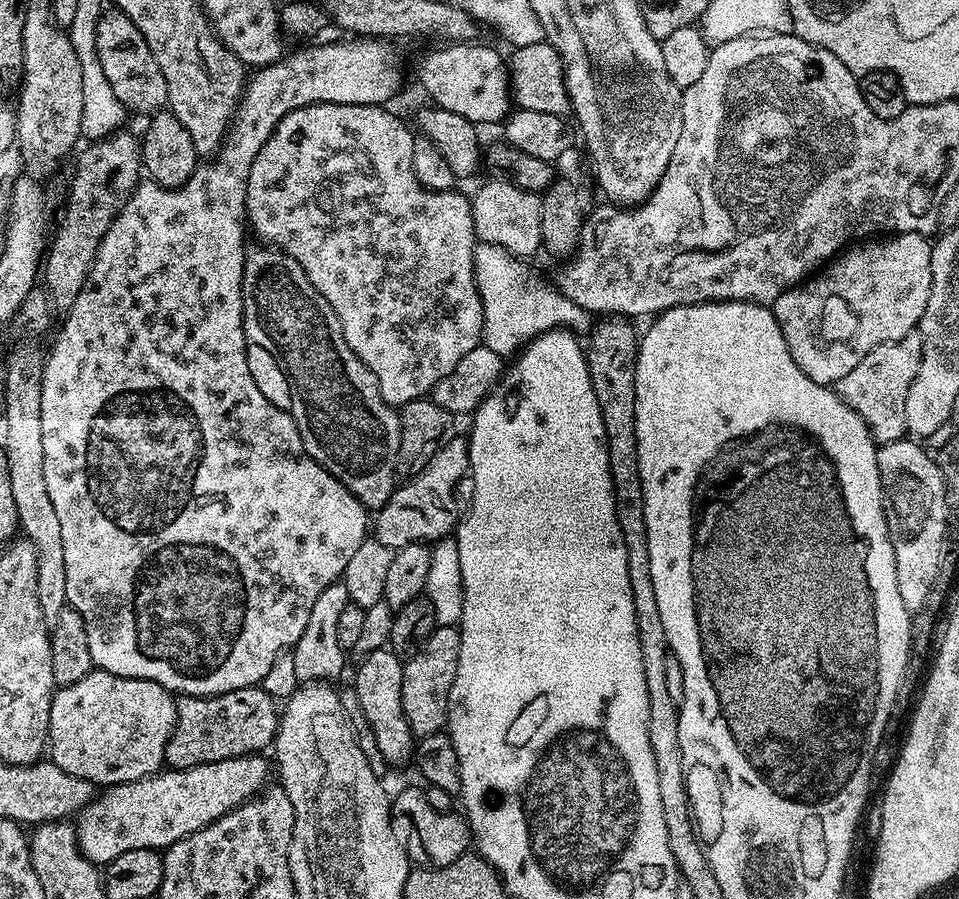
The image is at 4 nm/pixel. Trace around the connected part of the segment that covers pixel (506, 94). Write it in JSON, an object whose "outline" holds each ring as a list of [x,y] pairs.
{"outline":[[[448,44],[437,52],[428,52],[420,60],[420,84],[437,108],[462,114],[477,126],[496,124],[508,119],[514,97],[510,91],[510,68],[492,48],[479,44]]]}

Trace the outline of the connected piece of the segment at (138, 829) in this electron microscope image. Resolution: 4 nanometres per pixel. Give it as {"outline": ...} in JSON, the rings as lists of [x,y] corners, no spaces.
{"outline":[[[249,754],[193,768],[161,770],[155,776],[147,776],[138,782],[111,785],[105,791],[108,792],[105,796],[104,793],[97,795],[96,799],[75,817],[76,843],[80,845],[80,853],[97,866],[107,866],[114,858],[126,854],[126,850],[169,848],[175,840],[194,834],[199,828],[205,828],[210,822],[222,818],[222,814],[226,814],[230,809],[245,804],[253,796],[259,796],[265,791],[269,781],[267,782],[268,764],[264,758],[260,754]]]}

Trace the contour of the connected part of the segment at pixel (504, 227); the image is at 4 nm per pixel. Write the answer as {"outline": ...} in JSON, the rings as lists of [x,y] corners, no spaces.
{"outline":[[[496,178],[489,184],[484,184],[477,190],[476,196],[471,197],[472,217],[477,241],[493,244],[505,248],[511,256],[529,258],[542,245],[542,206],[540,196],[534,192],[527,192],[513,184],[507,178]]]}

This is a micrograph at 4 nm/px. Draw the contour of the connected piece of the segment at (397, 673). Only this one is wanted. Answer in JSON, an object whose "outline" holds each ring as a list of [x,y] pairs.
{"outline":[[[385,646],[374,650],[356,665],[358,666],[354,687],[358,694],[358,702],[362,706],[362,714],[370,730],[374,730],[374,742],[378,742],[378,750],[382,750],[385,765],[407,765],[414,756],[414,737],[410,730],[410,722],[406,722],[406,714],[402,710],[404,660],[397,656],[391,647]]]}

